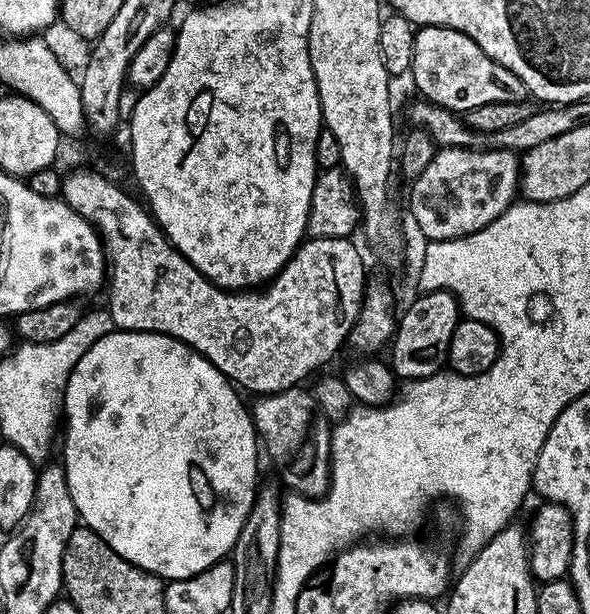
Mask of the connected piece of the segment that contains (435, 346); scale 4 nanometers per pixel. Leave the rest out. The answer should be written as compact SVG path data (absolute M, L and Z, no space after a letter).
M437 289L427 293L419 292L417 296L418 298L403 313L401 310L396 321L394 339L388 349L388 353L390 352L388 364L395 378L406 381L419 381L432 376L434 373L443 372L444 366L447 364L448 343L452 343L452 331L456 331L460 320L458 301L447 289Z

